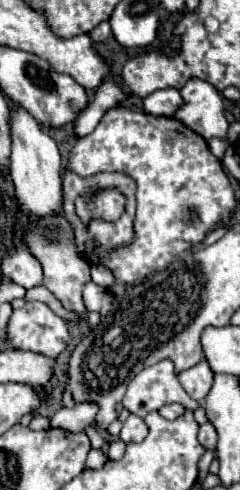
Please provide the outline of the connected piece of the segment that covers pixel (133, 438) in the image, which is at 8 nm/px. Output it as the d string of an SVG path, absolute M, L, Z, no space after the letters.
M130 415L124 425L122 425L122 431L120 431L120 439L124 443L140 443L144 441L144 437L148 435L148 427L144 423L144 419L136 417L136 415Z

